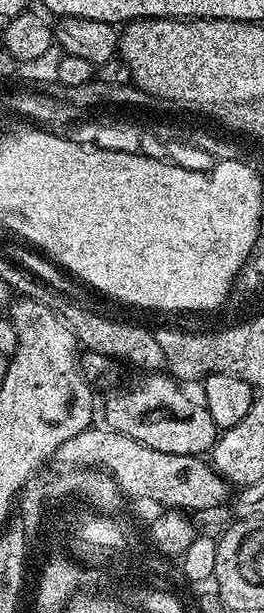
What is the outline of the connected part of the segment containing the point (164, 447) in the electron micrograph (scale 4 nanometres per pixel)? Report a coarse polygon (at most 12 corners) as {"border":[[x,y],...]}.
{"border":[[162,372],[107,402],[110,429],[157,452],[203,456],[217,427]]}

